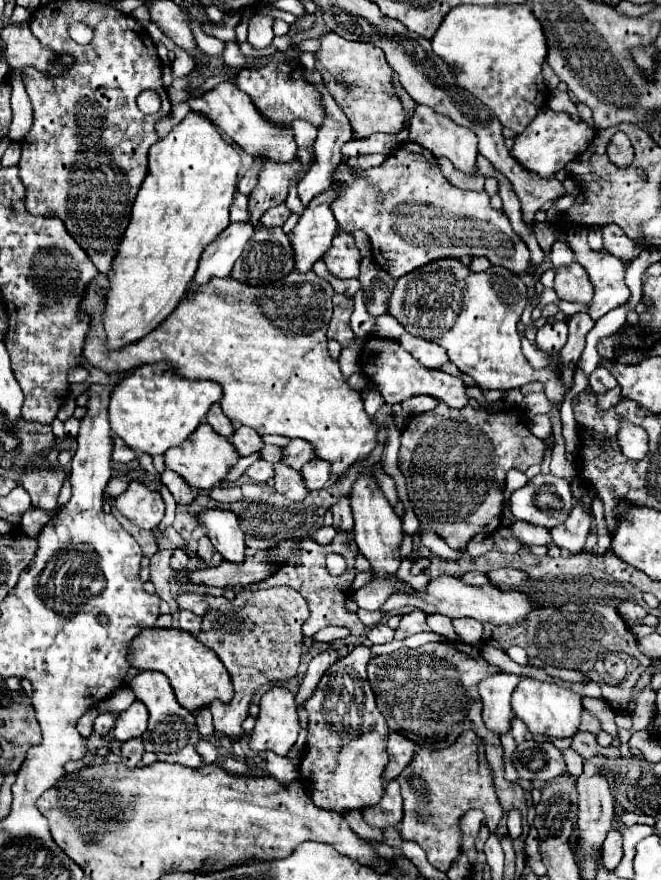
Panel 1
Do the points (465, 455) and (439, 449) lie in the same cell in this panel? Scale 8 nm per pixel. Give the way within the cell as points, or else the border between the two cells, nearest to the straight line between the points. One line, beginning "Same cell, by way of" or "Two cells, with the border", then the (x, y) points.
Same cell, by way of (452, 450)

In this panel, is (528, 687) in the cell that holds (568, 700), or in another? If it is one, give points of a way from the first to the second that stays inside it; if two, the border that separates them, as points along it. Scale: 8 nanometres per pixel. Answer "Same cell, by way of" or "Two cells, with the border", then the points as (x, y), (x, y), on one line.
Same cell, by way of (541, 704)

